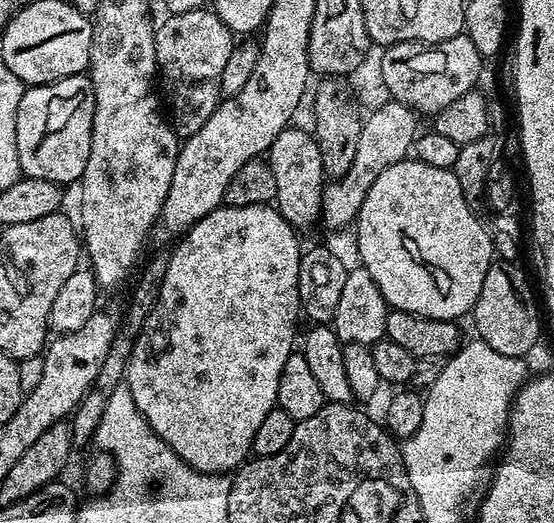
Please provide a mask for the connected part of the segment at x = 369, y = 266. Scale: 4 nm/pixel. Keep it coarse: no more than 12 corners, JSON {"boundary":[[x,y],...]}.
{"boundary":[[388,166],[354,223],[391,309],[447,322],[492,267],[455,169]]}

